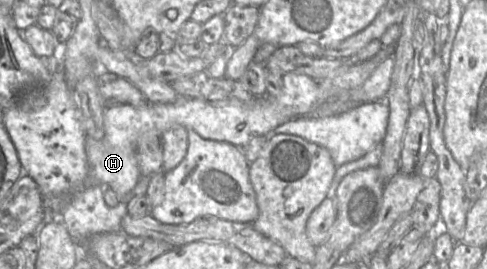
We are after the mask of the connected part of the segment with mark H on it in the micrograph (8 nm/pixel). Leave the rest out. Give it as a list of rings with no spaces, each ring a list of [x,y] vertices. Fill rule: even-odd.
[[[389,56],[362,86],[340,94],[337,98],[331,98],[332,93],[322,90],[319,81],[307,75],[289,72],[282,76],[283,88],[279,95],[255,96],[244,105],[213,106],[199,99],[180,97],[176,102],[169,104],[149,102],[142,107],[129,104],[106,107],[103,117],[103,138],[95,140],[85,137],[91,183],[109,185],[116,192],[119,202],[125,201],[141,176],[137,162],[137,146],[145,134],[162,134],[173,126],[181,125],[193,129],[204,139],[243,145],[257,136],[269,137],[276,127],[292,119],[310,116],[316,107],[328,100],[349,100],[355,104],[385,100],[390,89],[394,66],[394,57]]]

